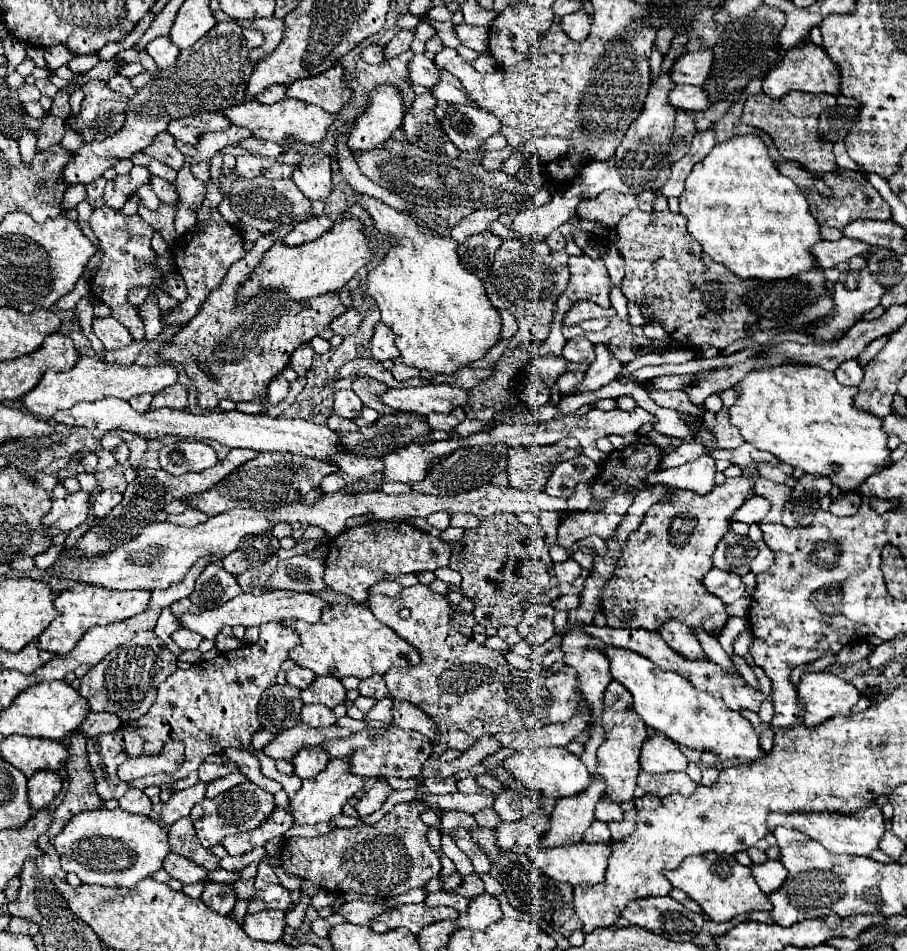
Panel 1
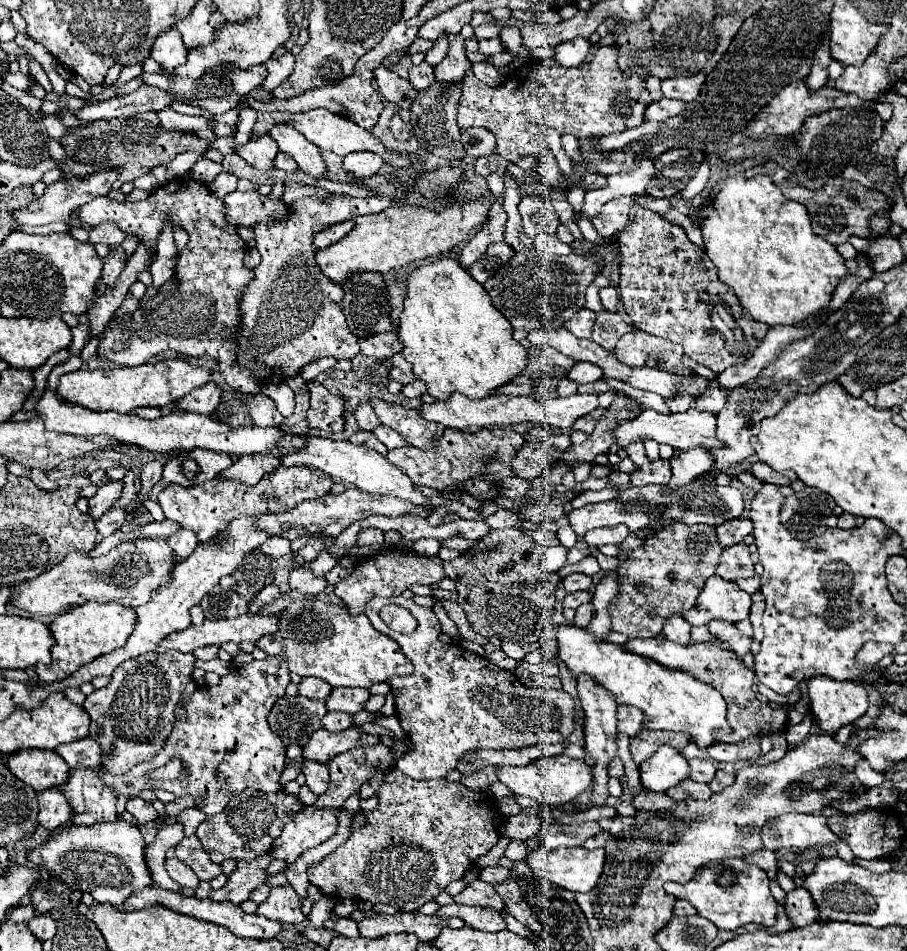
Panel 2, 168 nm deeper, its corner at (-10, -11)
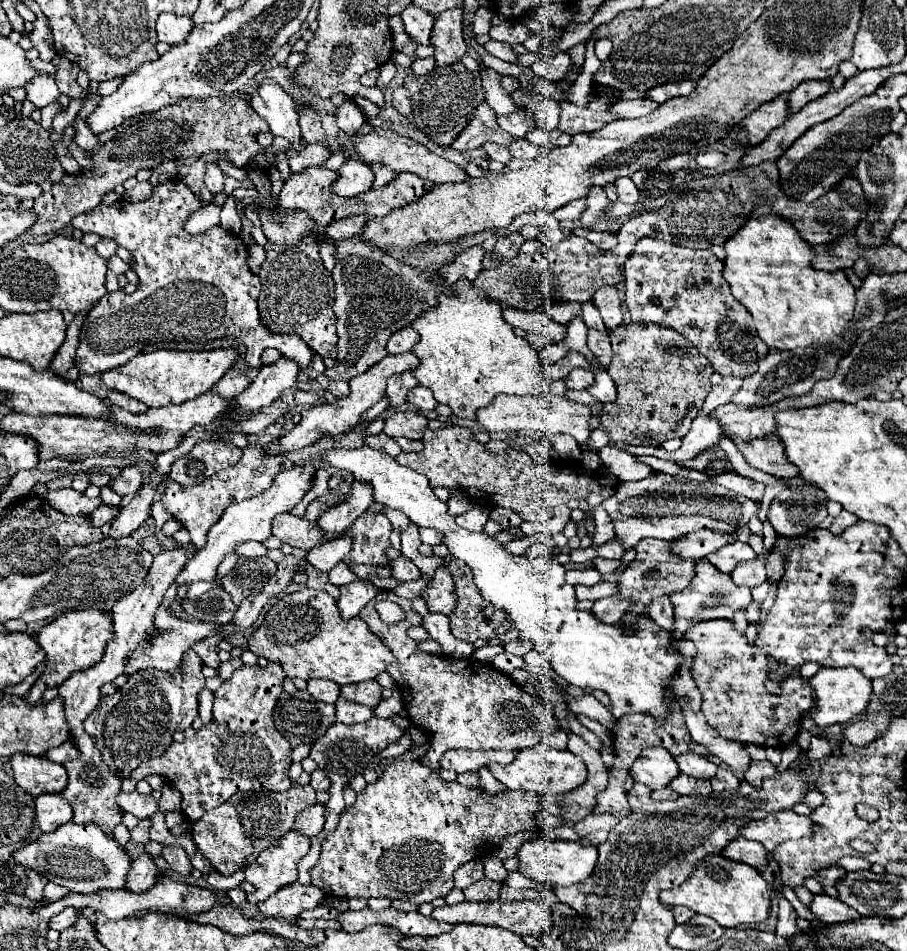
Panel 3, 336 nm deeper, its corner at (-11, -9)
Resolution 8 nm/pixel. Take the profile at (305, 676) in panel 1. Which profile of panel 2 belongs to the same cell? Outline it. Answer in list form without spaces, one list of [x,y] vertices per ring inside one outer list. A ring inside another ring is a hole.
[[[303,677],[299,683],[299,695],[303,695],[303,697],[325,701],[329,693],[331,693],[331,687],[317,677]]]

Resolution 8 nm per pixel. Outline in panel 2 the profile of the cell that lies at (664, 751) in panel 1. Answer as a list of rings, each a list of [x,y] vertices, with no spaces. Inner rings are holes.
[[[659,747],[653,757],[639,765],[641,783],[655,793],[665,793],[669,787],[689,777],[687,759],[671,747]]]

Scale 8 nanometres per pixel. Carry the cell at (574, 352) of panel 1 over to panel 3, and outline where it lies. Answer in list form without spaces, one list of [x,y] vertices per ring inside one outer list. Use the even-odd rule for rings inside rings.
[[[574,369],[570,371],[570,375],[564,379],[568,389],[588,389],[594,383],[594,373],[590,369]]]

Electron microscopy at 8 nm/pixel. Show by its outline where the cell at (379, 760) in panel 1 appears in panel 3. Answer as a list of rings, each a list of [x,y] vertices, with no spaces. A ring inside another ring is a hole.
[[[316,803],[314,807],[302,811],[298,819],[294,819],[292,831],[298,831],[306,837],[316,837],[324,827],[324,817],[326,817],[326,807],[322,803]]]

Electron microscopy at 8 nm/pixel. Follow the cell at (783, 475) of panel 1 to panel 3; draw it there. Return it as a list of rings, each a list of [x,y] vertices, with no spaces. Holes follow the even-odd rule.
[[[774,431],[770,435],[762,435],[758,439],[752,439],[750,443],[742,443],[742,439],[734,439],[736,447],[744,455],[744,459],[764,473],[770,473],[774,477],[796,477],[798,467],[794,467],[784,453],[782,441]]]

